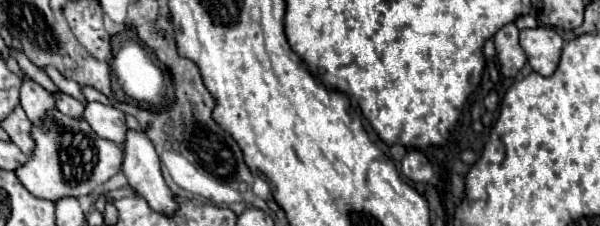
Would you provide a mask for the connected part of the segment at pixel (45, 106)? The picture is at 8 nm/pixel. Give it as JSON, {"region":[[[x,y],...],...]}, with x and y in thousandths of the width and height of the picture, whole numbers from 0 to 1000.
{"region":[[[37,358],[33,465],[40,473],[53,553],[60,553],[60,562],[70,562],[80,491],[93,482],[90,429],[57,358]]]}

